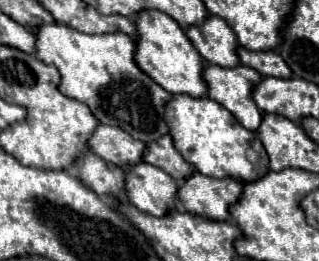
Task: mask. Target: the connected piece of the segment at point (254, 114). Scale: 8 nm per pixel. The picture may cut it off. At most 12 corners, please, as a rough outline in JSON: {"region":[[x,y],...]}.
{"region":[[206,65],[208,97],[254,133],[262,113],[250,85],[262,75],[246,65]]}

